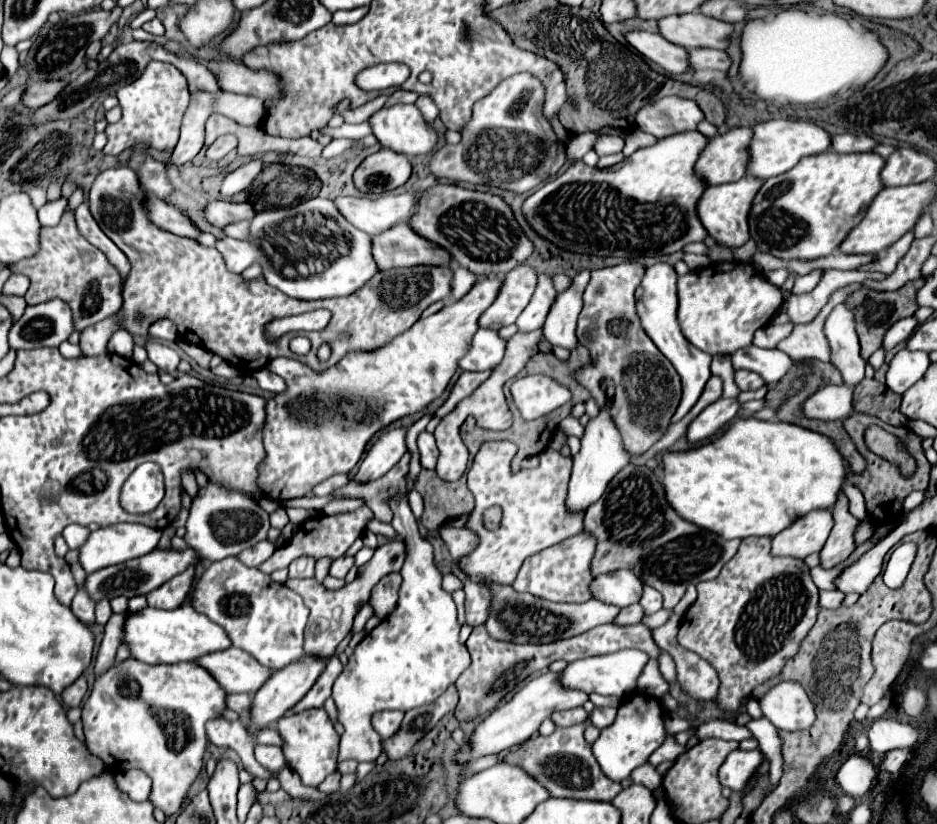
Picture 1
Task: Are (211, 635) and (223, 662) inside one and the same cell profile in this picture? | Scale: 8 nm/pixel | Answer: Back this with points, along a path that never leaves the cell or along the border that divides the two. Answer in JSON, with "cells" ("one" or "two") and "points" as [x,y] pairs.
{"cells":"two","points":[[196,662],[197,660],[201,660],[202,657],[209,656],[210,653],[226,652],[226,649],[230,649],[230,647],[233,646]]}

